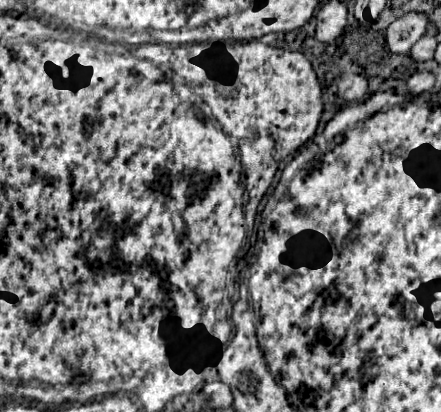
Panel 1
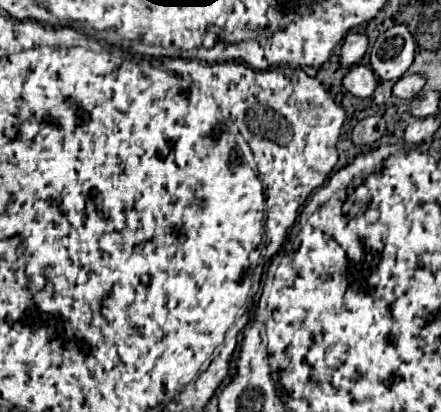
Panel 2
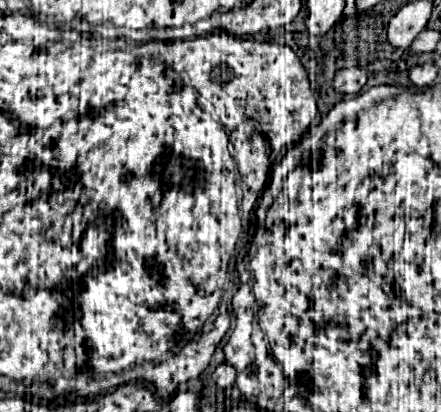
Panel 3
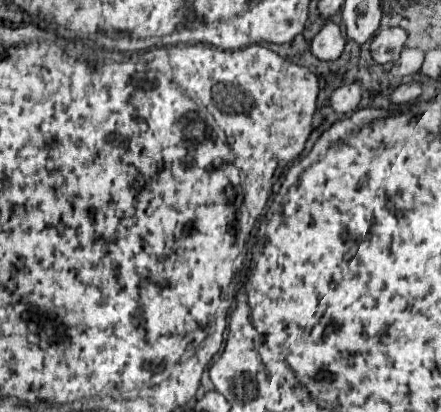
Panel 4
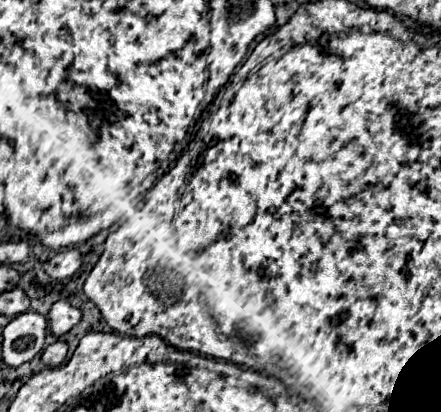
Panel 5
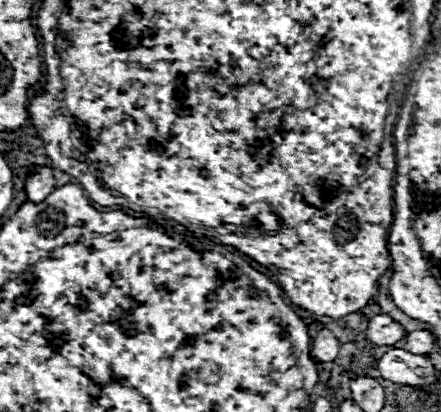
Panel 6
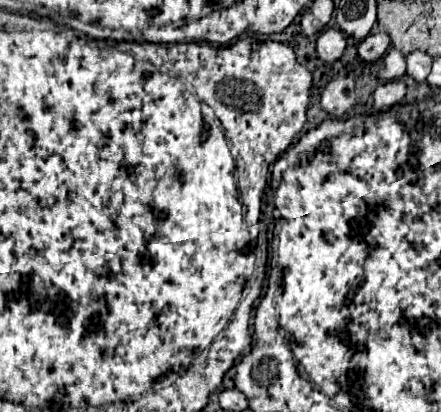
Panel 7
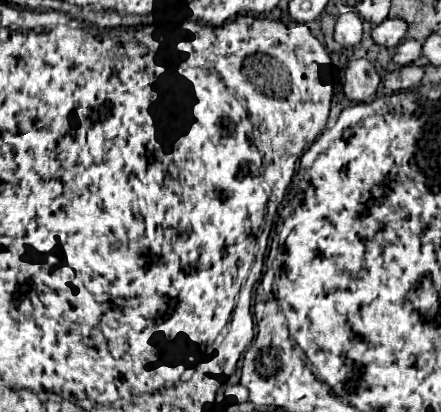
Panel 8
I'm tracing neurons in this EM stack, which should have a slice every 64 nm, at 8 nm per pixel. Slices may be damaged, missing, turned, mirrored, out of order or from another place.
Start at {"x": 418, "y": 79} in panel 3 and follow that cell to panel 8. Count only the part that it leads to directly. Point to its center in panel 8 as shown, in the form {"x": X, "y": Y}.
{"x": 410, "y": 75}

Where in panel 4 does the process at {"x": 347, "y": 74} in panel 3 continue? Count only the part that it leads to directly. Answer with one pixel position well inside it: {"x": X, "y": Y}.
{"x": 346, "y": 100}

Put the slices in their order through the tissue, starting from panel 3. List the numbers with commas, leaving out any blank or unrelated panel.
3, 1, 6, 4, 5, 2, 7, 8

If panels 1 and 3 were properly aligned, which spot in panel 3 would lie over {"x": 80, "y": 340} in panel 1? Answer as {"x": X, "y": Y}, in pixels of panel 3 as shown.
{"x": 82, "y": 337}

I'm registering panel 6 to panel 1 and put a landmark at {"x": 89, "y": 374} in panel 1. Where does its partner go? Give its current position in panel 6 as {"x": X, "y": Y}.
{"x": 71, "y": 60}

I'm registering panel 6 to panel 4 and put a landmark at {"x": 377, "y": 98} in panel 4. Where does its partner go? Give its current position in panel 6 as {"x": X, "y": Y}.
{"x": 319, "y": 376}

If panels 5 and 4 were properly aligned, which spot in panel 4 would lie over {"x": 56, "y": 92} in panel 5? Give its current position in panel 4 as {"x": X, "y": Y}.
{"x": 398, "y": 221}

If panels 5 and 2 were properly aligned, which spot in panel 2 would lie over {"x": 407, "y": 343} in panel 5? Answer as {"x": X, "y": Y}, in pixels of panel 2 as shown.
{"x": 7, "y": 115}

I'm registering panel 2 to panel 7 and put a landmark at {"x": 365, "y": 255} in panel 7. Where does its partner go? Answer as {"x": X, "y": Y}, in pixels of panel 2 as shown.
{"x": 359, "y": 301}

